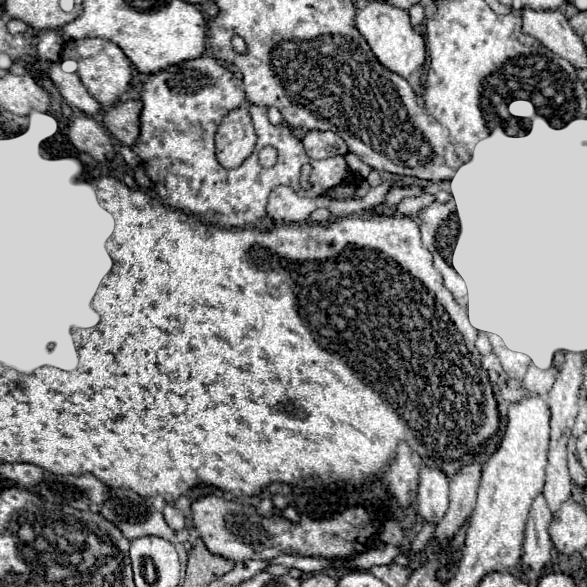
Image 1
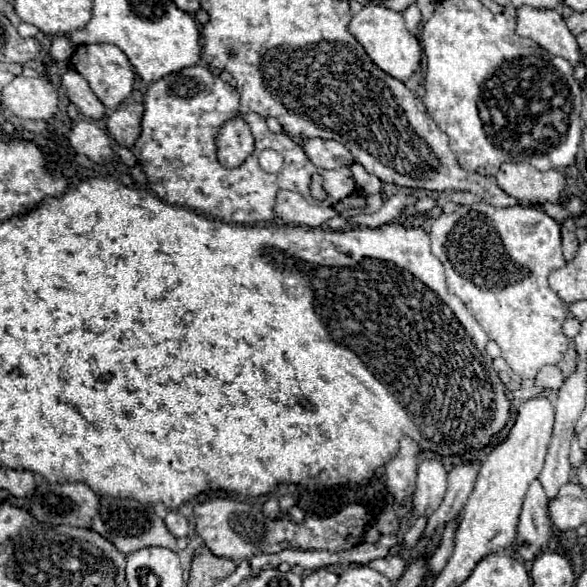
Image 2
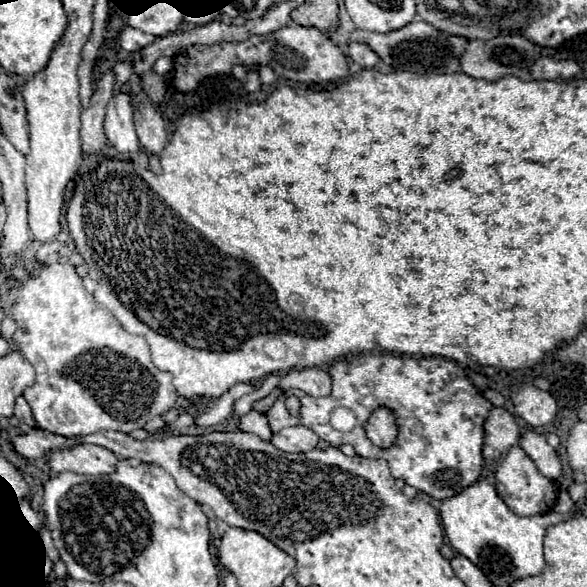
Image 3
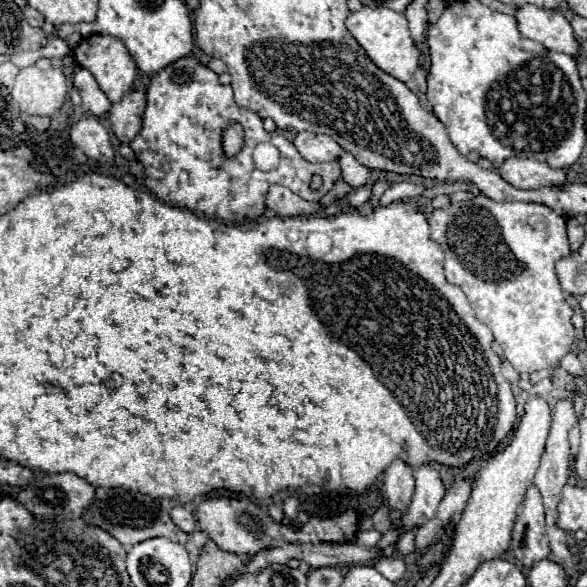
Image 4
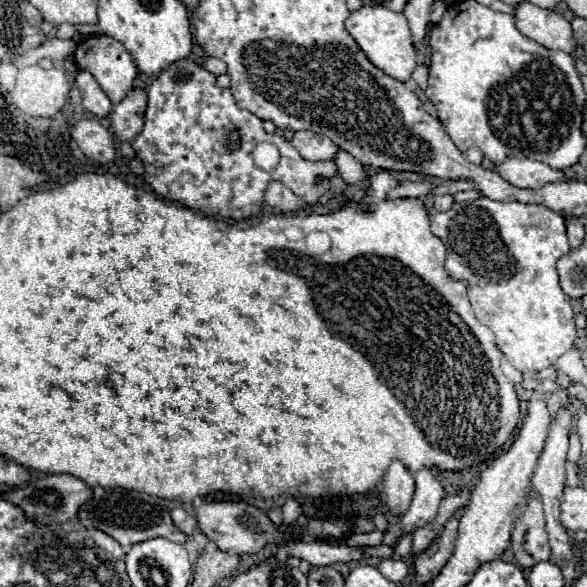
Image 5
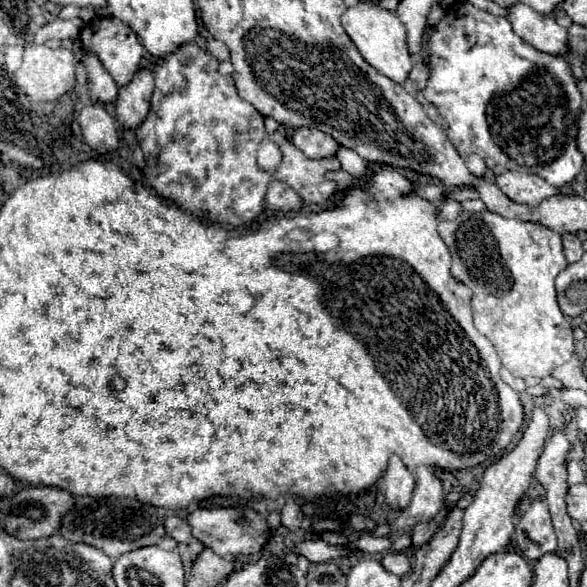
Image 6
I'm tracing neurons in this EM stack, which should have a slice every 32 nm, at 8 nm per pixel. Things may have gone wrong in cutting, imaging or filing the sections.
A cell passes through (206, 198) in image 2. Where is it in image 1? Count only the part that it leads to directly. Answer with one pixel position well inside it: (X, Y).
(186, 102)

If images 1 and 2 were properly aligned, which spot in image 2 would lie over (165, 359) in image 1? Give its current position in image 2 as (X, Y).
(176, 352)

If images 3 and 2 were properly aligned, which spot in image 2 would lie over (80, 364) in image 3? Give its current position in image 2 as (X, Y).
(505, 277)

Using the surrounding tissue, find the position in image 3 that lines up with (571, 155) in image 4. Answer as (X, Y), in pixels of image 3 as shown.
(53, 486)

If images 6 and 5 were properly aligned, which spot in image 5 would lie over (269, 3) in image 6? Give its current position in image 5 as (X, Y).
(267, 14)

